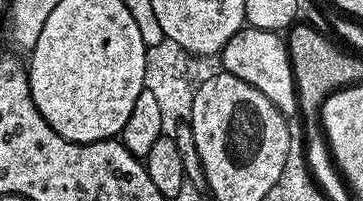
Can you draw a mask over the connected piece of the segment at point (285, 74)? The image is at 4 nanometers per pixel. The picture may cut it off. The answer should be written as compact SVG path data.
M246 26L235 34L235 38L231 38L231 42L227 42L227 46L223 46L219 54L220 60L220 67L224 71L247 82L247 86L255 86L255 90L266 96L285 117L293 118L293 115L298 115L297 87L293 81L289 49L278 33Z

